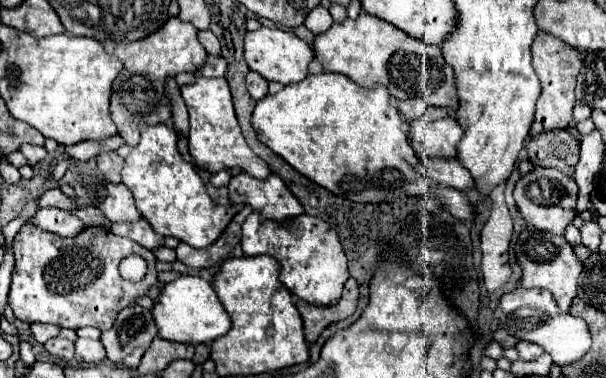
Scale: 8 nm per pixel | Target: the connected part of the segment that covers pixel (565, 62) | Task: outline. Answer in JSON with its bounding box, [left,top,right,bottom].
[532,30,582,130]

